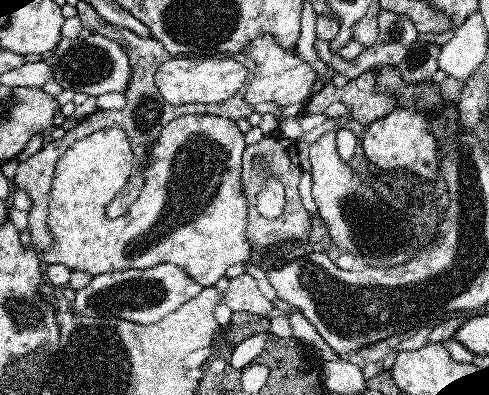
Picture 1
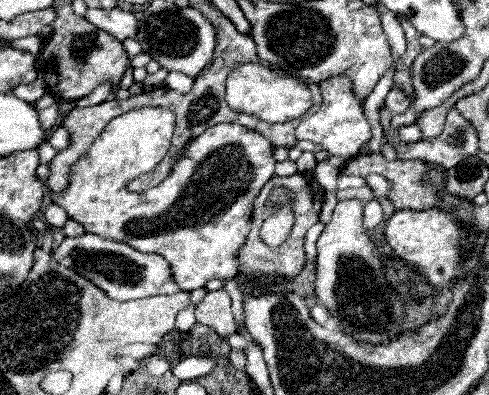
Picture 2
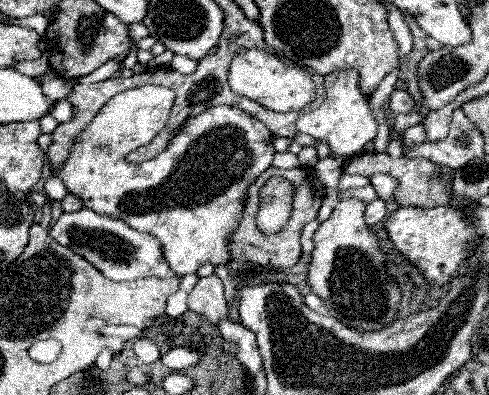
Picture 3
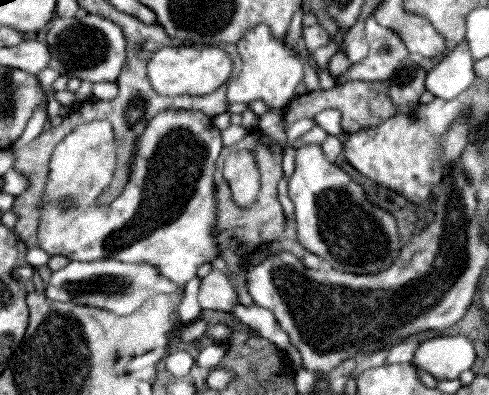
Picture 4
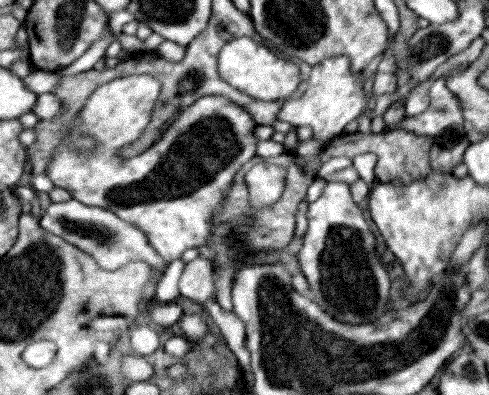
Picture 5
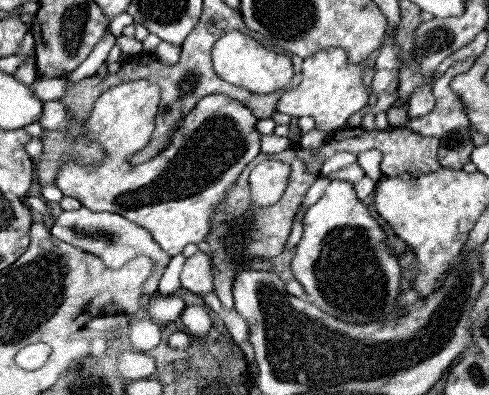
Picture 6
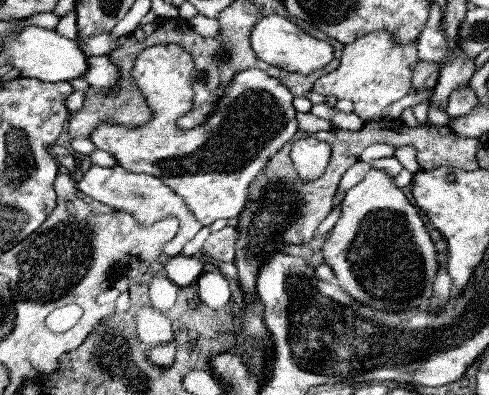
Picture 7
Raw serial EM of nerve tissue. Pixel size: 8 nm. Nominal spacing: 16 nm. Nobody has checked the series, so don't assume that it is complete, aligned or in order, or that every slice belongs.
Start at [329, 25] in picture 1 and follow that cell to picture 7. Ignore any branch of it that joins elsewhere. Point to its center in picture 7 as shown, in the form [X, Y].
[426, 76]

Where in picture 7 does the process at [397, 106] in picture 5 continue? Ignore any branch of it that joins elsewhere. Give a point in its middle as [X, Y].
[436, 115]

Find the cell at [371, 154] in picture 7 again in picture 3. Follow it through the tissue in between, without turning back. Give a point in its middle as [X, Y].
[346, 182]

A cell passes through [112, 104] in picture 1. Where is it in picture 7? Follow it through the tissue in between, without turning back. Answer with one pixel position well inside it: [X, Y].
[207, 27]

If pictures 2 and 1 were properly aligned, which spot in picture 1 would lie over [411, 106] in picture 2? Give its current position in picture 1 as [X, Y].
[341, 27]

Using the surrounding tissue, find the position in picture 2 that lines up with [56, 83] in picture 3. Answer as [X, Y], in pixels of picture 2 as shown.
[53, 107]

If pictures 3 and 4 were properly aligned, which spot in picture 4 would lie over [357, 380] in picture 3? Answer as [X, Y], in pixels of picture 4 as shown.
[390, 321]

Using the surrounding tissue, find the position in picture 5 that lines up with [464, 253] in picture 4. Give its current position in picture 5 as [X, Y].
[441, 335]

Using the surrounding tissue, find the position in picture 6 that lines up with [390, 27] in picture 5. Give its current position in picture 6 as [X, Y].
[389, 20]

